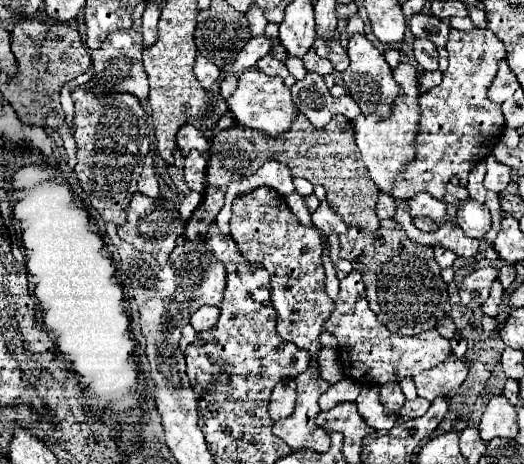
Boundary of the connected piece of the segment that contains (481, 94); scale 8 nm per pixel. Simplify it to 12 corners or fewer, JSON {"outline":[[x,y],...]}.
{"outline":[[488,28],[452,30],[442,82],[418,98],[414,164],[394,198],[444,186],[492,152],[486,96],[506,58]]}

